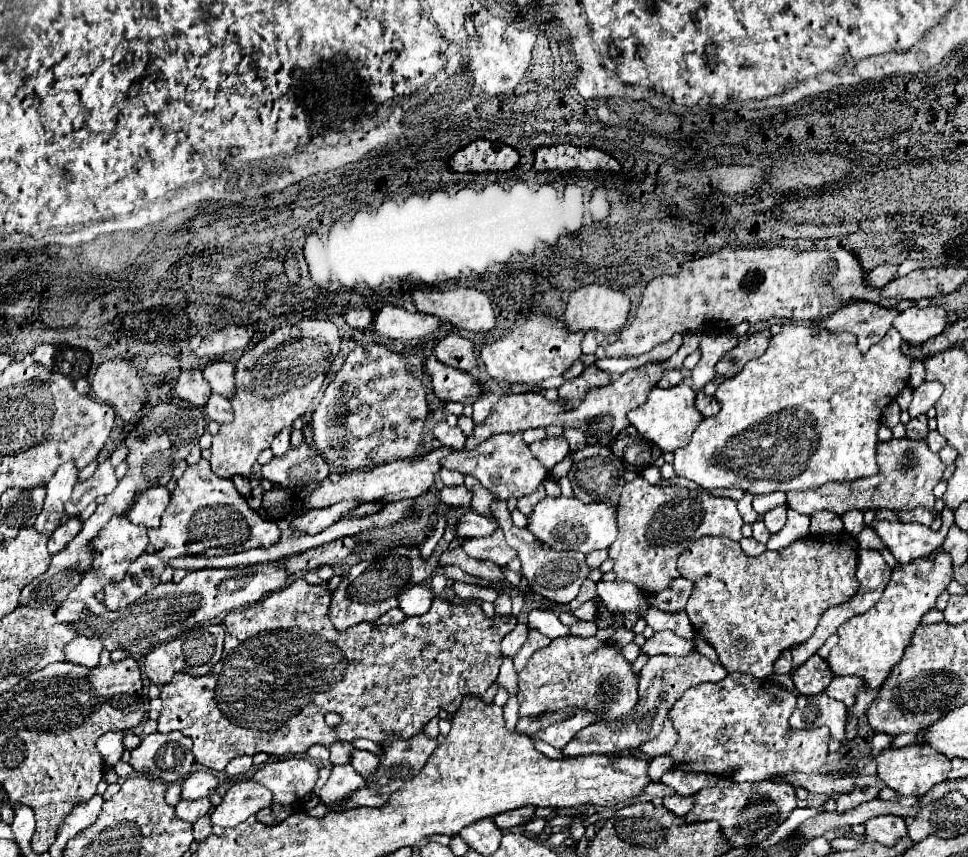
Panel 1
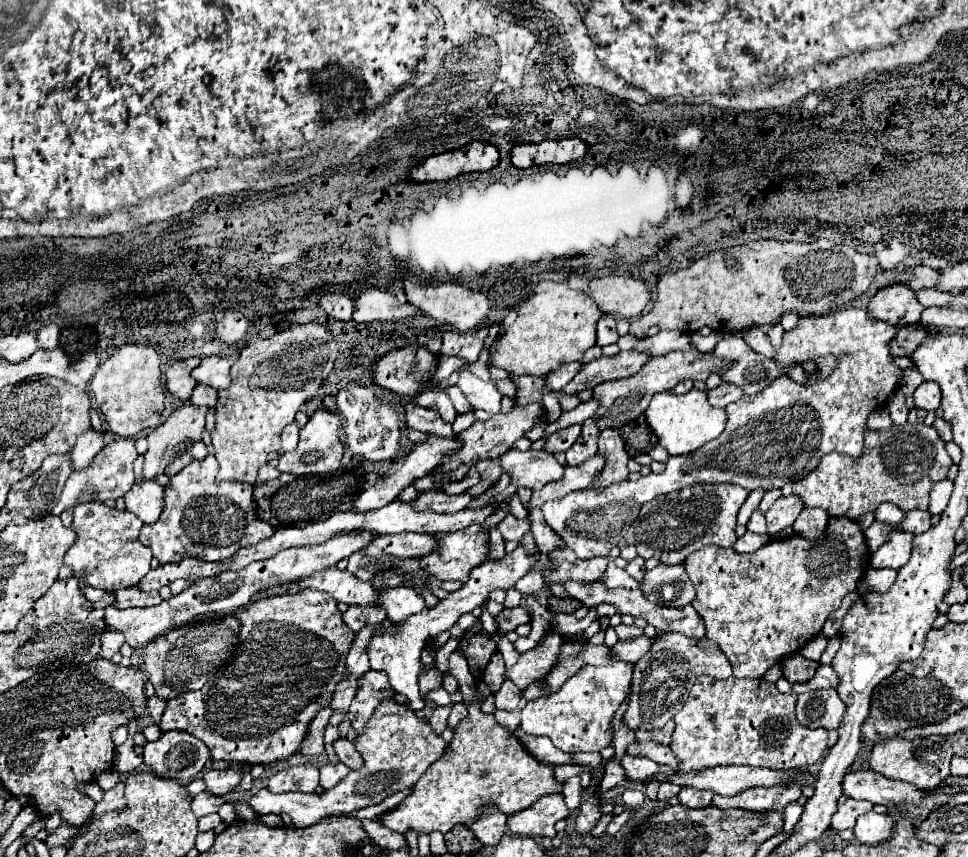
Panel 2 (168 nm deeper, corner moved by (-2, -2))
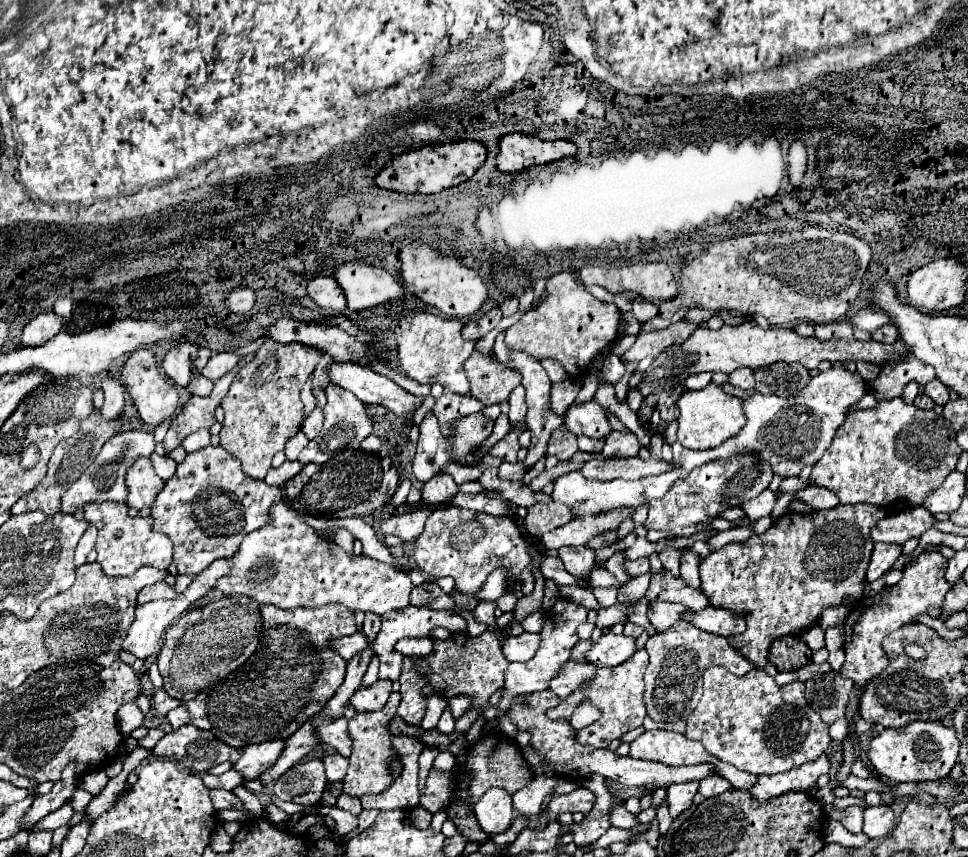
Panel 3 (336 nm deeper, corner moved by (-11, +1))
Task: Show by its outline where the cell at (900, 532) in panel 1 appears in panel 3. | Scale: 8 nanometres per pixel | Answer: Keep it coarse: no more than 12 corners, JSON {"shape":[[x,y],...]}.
{"shape":[[876,544],[866,580],[880,578],[902,554],[900,544]]}

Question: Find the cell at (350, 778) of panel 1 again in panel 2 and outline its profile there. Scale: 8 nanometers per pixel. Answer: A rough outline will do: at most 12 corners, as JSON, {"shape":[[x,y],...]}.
{"shape":[[327,763],[321,771],[321,787],[331,789],[349,773],[343,763]]}

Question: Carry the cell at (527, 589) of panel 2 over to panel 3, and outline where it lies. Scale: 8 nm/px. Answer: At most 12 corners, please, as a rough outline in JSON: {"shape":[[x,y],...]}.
{"shape":[[622,542],[595,550],[595,566],[605,563],[615,552]]}

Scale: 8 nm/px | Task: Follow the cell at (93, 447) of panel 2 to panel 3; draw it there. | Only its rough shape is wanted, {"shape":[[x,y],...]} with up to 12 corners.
{"shape":[[104,378],[104,420],[116,420],[124,406],[124,388]]}

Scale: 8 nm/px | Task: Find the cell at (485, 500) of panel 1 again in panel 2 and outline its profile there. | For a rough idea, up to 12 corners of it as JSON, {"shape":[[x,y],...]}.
{"shape":[[499,459],[479,461],[483,479],[499,481]]}

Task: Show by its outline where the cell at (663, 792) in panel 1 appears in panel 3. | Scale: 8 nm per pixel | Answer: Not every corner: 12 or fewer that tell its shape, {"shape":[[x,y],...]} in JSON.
{"shape":[[698,782],[668,786],[670,816],[690,808]]}

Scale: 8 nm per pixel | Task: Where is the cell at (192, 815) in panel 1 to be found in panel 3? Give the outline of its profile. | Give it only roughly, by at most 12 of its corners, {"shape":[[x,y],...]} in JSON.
{"shape":[[210,790],[214,810],[244,810],[232,790]]}

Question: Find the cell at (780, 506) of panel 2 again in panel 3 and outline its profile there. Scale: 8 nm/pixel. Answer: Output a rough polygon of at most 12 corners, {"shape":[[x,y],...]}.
{"shape":[[806,486],[796,498],[816,512],[834,508],[836,496],[820,486]]}

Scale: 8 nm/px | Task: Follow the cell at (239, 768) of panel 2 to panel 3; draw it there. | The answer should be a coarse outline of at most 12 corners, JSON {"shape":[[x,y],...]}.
{"shape":[[284,740],[250,744],[232,766],[256,780],[284,750]]}

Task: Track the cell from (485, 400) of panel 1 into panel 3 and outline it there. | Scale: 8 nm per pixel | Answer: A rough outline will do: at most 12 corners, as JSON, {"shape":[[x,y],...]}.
{"shape":[[474,352],[464,362],[472,396],[506,402],[520,376]]}

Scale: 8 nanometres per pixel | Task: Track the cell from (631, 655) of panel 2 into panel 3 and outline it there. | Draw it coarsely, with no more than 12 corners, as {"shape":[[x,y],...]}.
{"shape":[[604,634],[586,654],[594,666],[618,666],[636,652],[630,636]]}

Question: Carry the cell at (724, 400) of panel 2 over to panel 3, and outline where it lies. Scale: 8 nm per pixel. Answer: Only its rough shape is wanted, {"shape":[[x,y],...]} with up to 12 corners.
{"shape":[[740,368],[728,380],[734,388],[752,390],[752,368]]}

